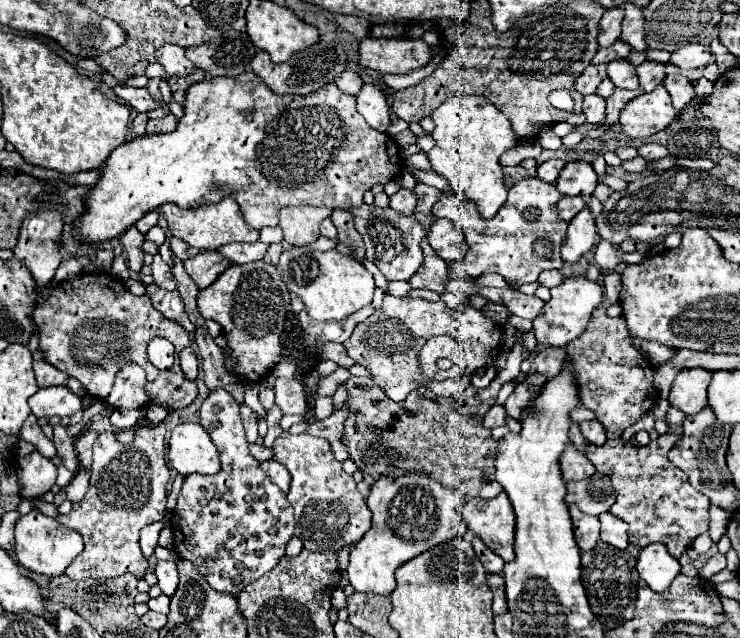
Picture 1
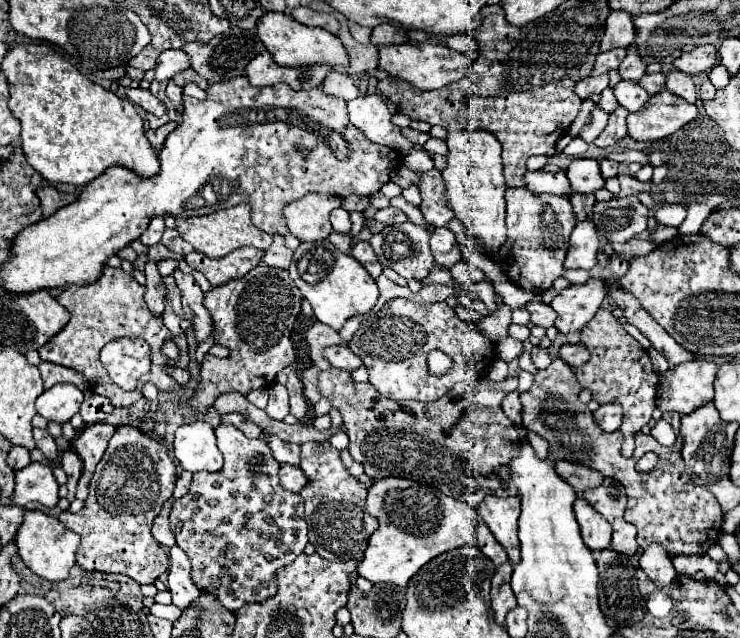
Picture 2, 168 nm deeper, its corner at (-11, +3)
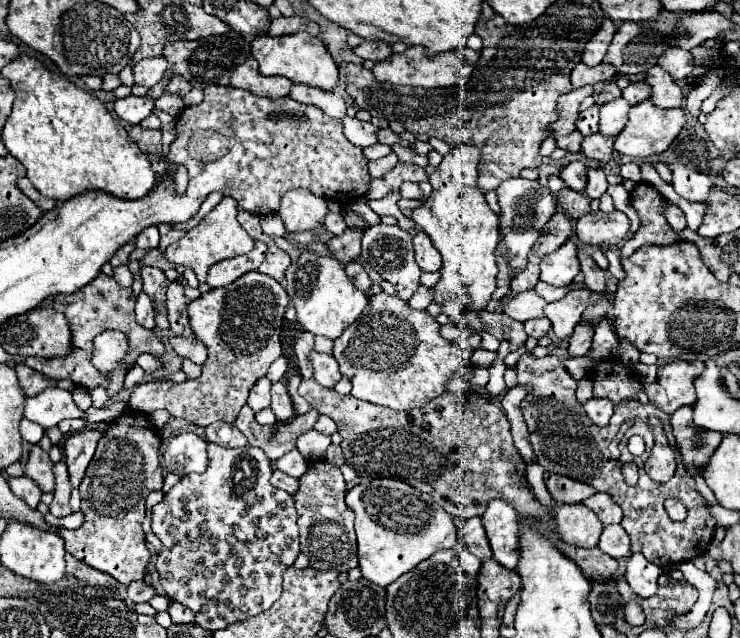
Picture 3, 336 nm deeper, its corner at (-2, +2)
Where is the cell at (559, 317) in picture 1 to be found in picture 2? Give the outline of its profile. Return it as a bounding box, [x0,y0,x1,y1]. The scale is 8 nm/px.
[551,279,607,335]

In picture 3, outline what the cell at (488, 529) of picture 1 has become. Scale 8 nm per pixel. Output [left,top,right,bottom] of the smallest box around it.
[482,500,518,570]

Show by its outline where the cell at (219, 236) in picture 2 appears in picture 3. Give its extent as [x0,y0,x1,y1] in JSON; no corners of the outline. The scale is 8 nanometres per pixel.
[166,196,254,284]

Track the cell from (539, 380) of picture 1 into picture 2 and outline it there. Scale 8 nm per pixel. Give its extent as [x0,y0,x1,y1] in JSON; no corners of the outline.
[521,359,723,557]

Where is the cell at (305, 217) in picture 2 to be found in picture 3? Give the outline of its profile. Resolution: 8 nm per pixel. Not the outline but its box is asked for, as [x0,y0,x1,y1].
[278,190,328,232]

